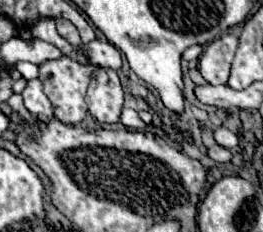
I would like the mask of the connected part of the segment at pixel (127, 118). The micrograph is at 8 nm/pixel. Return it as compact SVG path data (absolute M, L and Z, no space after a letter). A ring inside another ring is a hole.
M123 109L123 113L121 113L121 123L123 123L127 129L137 129L137 131L141 131L141 129L145 127L145 123L141 121L141 117L137 115L135 109Z

